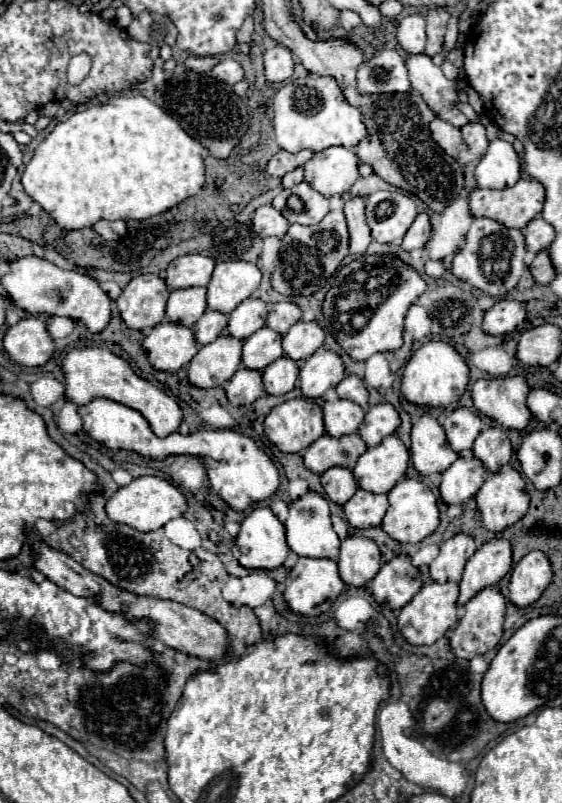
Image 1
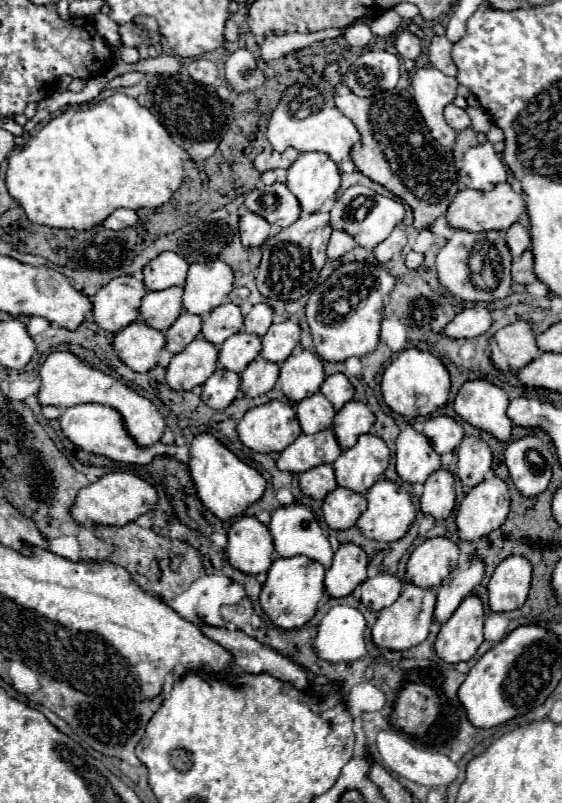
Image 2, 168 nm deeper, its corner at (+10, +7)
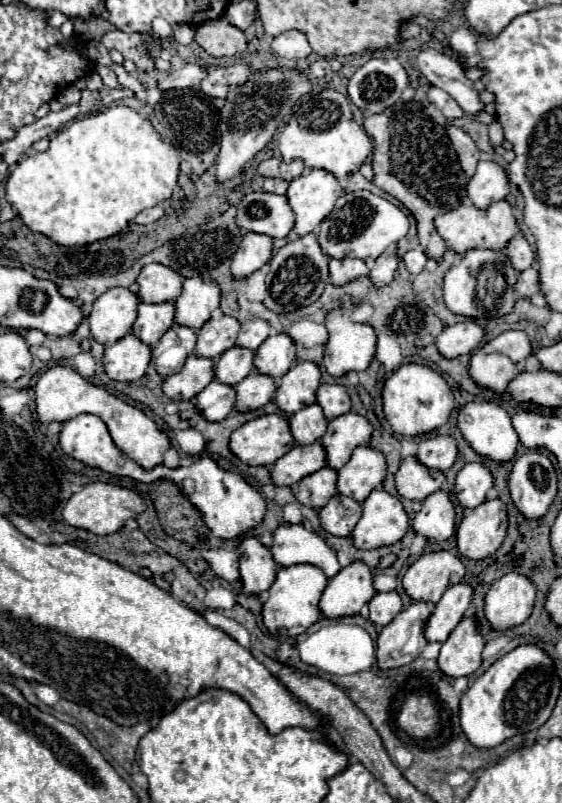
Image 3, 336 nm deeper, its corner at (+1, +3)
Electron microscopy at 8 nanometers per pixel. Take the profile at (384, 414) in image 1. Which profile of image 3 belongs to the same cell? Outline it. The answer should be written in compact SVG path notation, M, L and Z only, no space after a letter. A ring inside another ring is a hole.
M347 412L343 416L333 418L327 424L325 434L321 436L321 444L325 450L325 462L327 468L339 470L349 460L351 452L357 446L367 446L371 440L373 426L367 422L367 418Z

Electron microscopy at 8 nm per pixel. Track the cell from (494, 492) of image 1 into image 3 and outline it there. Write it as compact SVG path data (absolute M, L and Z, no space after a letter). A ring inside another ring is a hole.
M499 498L467 510L457 528L457 548L463 558L483 560L499 550L507 532L507 508Z

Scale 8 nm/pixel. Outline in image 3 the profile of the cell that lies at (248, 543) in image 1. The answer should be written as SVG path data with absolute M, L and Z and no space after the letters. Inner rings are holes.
M245 538L239 548L239 564L241 564L241 582L243 582L243 594L261 594L271 588L277 564L271 556L271 552L257 540L257 538Z

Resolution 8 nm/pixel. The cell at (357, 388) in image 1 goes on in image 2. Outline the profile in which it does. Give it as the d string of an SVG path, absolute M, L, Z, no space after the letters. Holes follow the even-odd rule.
M332 374L324 380L320 392L336 406L336 410L340 410L346 402L350 402L354 398L354 386L350 384L350 380L344 374Z

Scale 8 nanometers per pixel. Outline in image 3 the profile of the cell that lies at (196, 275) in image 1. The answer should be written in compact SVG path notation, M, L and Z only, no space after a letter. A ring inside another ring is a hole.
M147 264L141 268L137 276L137 298L145 304L161 304L161 302L173 302L177 294L181 294L181 282L183 278L179 274L173 274L167 266L161 264Z

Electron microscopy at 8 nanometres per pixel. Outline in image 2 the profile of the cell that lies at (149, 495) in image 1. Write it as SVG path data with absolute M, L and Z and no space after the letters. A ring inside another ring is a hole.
M110 472L96 480L94 484L80 490L76 496L76 506L72 508L72 516L80 524L110 524L110 526L124 526L134 522L138 516L148 514L158 504L158 492L152 484L142 480L130 472Z

